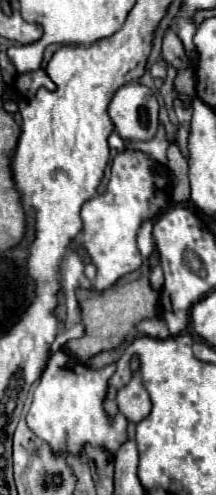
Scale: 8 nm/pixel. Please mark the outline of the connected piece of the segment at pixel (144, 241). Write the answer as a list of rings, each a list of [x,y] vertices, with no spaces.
[[[144,221],[138,231],[138,249],[144,259],[150,259],[154,255],[154,241],[152,241],[152,223]]]

